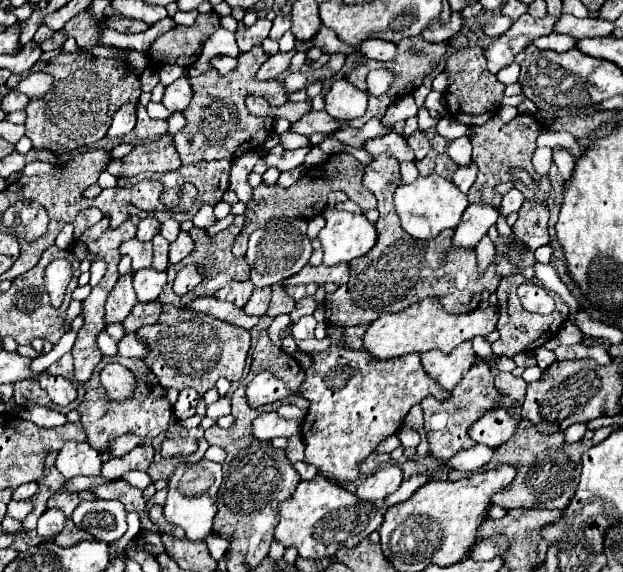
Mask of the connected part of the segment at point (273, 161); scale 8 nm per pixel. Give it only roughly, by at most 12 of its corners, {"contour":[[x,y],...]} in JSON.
{"contour":[[309,147],[267,155],[269,167],[279,171],[293,171],[303,165]]}

